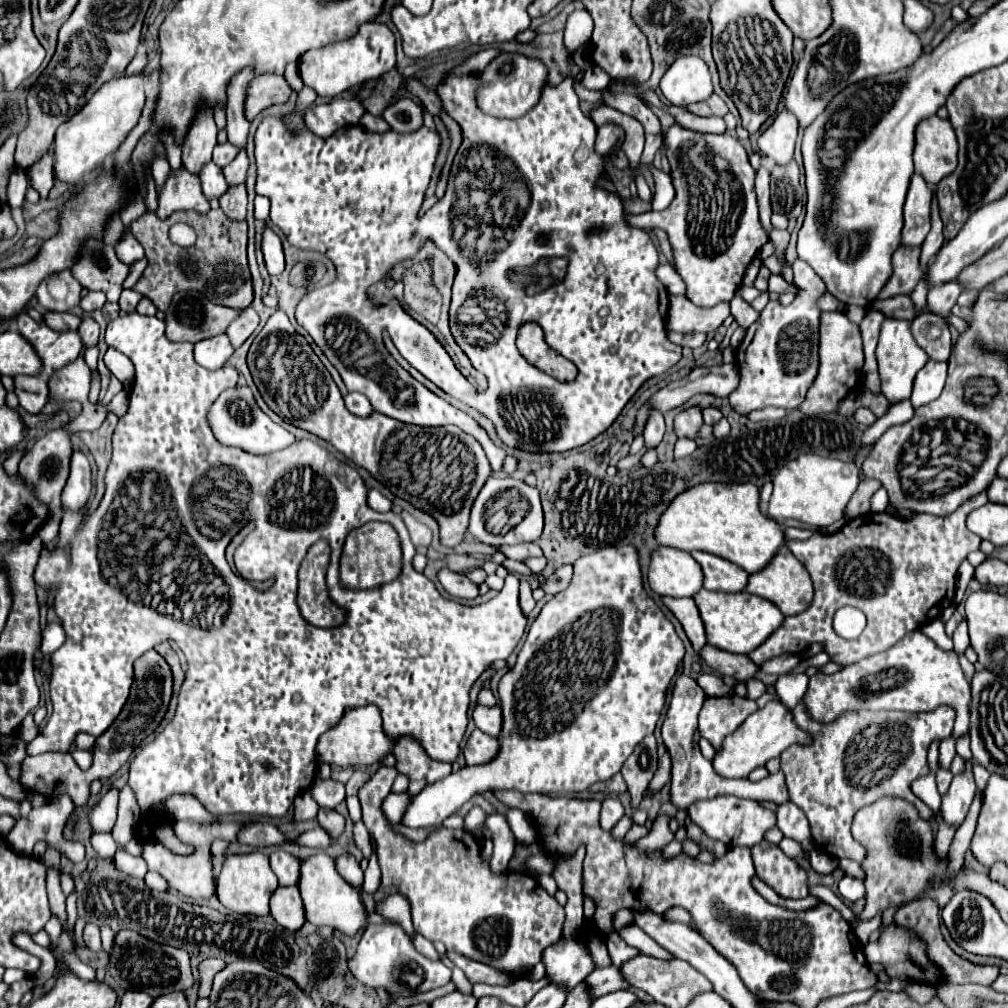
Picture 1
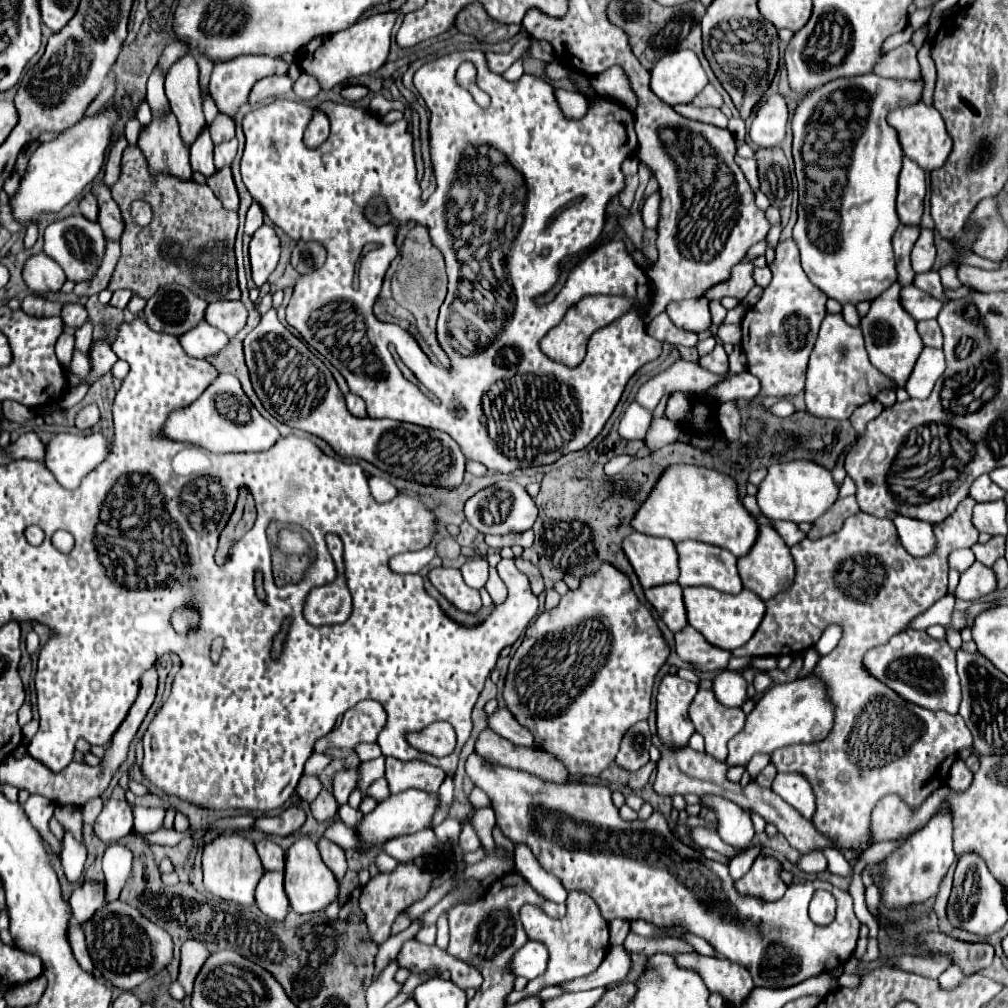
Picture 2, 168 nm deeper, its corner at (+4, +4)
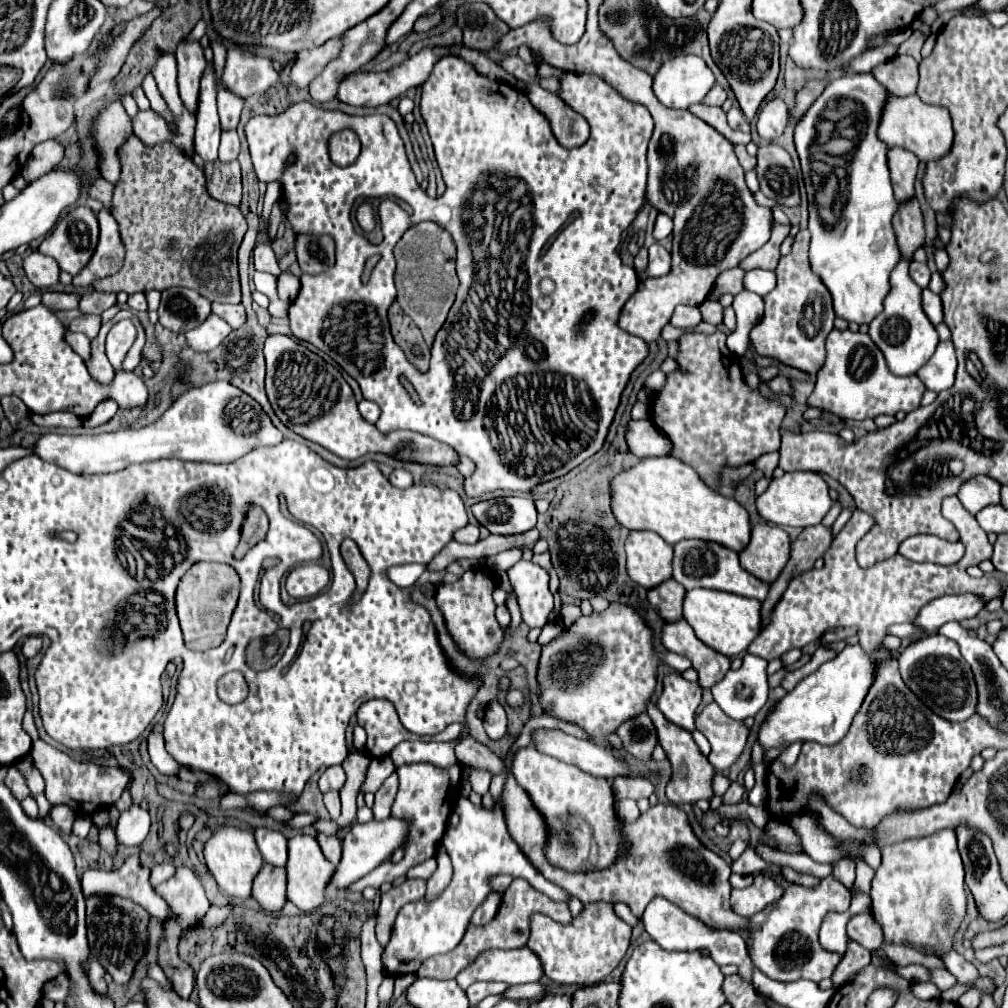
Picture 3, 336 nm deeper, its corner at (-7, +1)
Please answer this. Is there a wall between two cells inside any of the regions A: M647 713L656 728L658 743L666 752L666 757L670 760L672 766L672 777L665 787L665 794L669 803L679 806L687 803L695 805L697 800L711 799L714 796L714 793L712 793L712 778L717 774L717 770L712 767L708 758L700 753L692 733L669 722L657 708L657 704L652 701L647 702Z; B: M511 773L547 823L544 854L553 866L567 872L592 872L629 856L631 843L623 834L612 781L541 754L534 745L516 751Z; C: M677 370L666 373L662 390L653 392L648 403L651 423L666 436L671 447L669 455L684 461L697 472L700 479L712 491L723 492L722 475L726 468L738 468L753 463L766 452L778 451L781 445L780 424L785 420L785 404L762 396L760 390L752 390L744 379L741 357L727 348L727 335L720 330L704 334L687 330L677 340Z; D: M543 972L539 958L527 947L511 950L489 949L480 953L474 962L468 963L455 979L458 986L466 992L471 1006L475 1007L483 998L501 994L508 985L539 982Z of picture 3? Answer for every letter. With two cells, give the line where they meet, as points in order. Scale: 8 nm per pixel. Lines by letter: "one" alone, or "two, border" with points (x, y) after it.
A: one
B: one
C: one
D: two, border (509, 984), (497, 980), (479, 980), (475, 981), (465, 991)

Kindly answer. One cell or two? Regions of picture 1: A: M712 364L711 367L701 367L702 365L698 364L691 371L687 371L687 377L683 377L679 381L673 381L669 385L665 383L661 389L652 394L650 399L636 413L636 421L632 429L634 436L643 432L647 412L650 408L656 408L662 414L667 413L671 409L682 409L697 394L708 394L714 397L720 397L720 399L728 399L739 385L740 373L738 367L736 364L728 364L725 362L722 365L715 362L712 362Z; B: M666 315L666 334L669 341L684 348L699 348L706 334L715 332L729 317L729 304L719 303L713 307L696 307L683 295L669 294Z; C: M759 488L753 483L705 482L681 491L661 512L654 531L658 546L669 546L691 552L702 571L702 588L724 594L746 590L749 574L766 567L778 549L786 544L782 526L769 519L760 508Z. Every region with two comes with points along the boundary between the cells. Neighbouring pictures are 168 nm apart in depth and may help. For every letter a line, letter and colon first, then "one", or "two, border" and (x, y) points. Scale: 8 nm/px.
A: one
B: two, border (667, 329), (681, 332), (699, 331), (706, 333)
C: two, border (689, 551), (697, 549), (712, 552), (738, 564), (748, 574)

